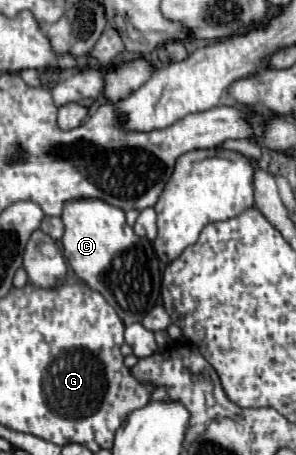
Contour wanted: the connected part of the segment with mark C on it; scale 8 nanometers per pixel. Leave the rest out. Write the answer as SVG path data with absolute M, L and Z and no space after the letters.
M73 201L67 203L63 209L63 255L69 261L75 275L85 281L91 289L99 291L109 305L115 307L121 321L125 325L143 321L143 317L155 307L159 295L161 295L161 267L159 259L153 251L153 245L147 239L141 239L133 233L133 229L125 223L125 213L121 209L115 209L113 205L107 205L105 201Z

